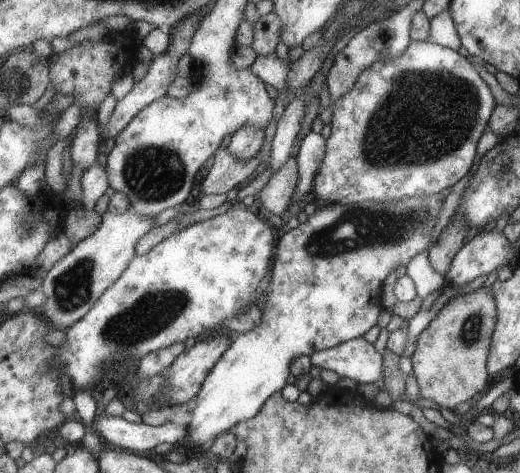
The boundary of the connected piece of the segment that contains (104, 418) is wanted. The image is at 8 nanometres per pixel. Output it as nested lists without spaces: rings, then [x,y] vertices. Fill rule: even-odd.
[[[103,413],[93,421],[95,432],[113,448],[143,453],[162,443],[169,443],[175,448],[187,435],[187,425],[167,422],[158,427],[144,423],[129,423],[122,416]]]

